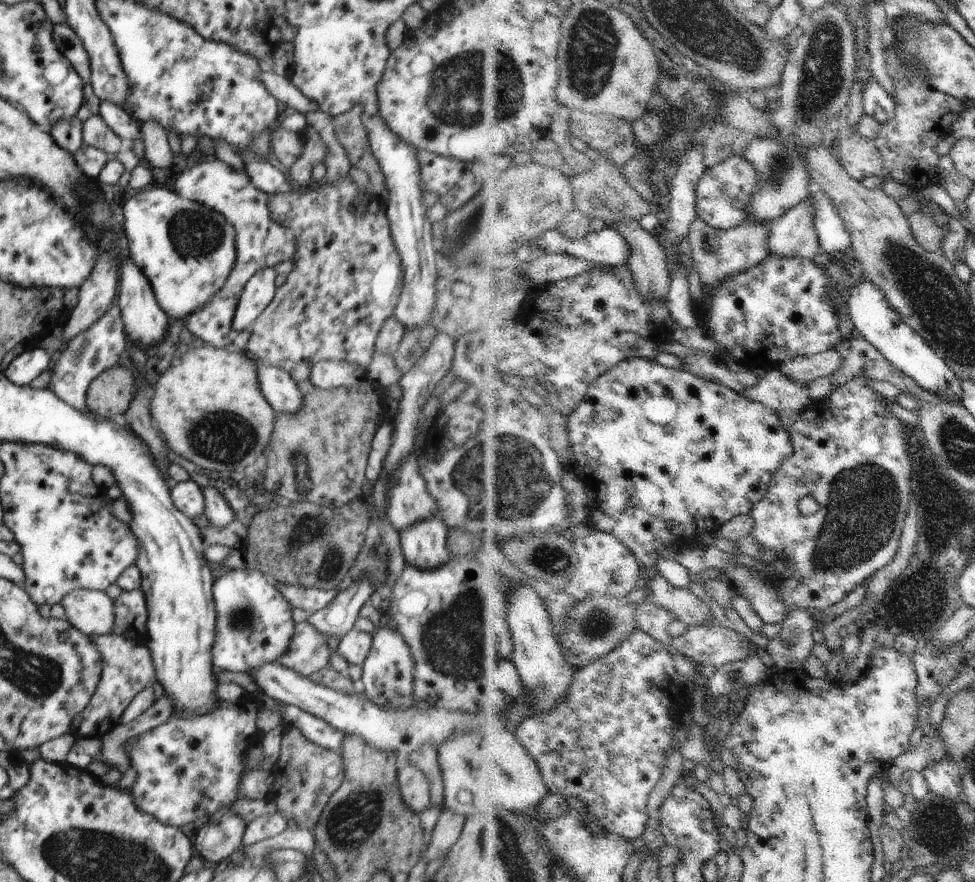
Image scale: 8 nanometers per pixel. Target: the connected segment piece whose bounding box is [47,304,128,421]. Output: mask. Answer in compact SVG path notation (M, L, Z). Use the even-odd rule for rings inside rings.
M111 304L94 324L74 335L62 348L60 357L52 366L47 388L56 392L60 400L66 401L66 404L74 407L81 415L98 421L101 417L89 411L86 404L88 387L101 372L119 364L121 357L126 356L127 353L128 346L125 340L121 310L116 304Z

